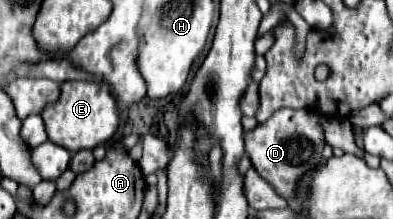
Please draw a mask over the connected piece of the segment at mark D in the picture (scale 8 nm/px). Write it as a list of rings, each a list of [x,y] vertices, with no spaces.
[[[280,108],[266,122],[258,124],[252,132],[246,132],[244,142],[246,142],[246,152],[252,158],[252,166],[284,198],[292,196],[298,178],[306,170],[312,170],[316,166],[324,164],[324,158],[322,158],[322,148],[324,148],[322,126],[308,110]]]

